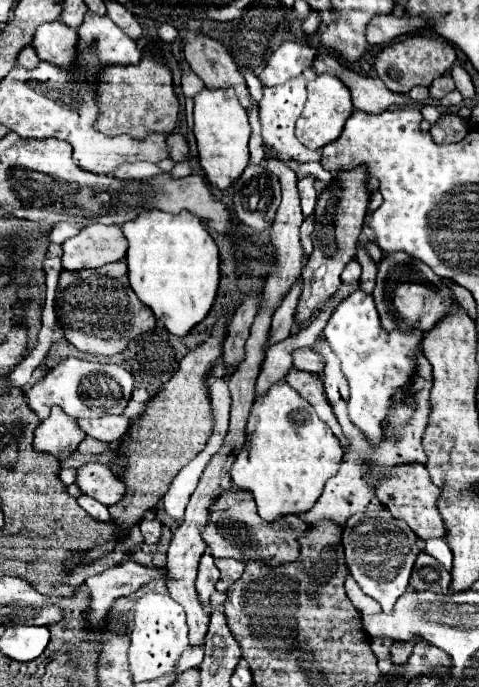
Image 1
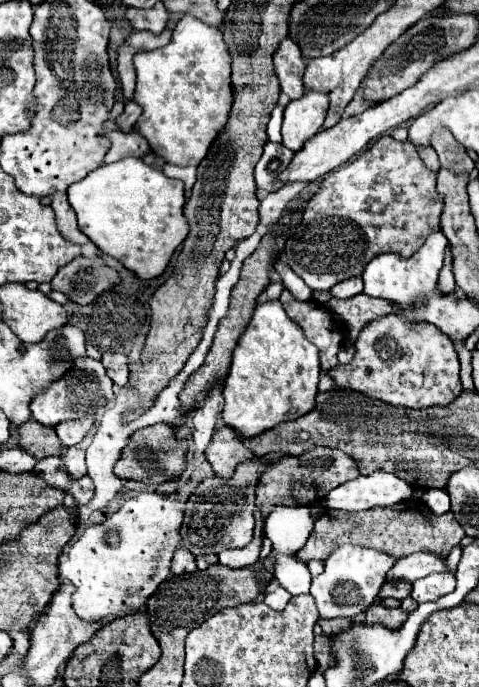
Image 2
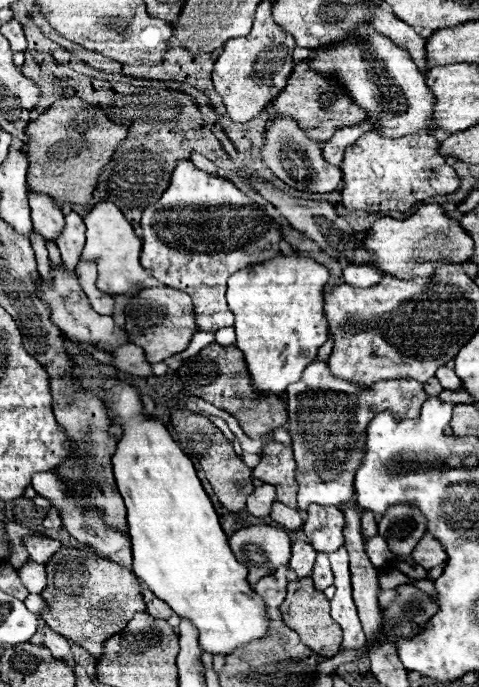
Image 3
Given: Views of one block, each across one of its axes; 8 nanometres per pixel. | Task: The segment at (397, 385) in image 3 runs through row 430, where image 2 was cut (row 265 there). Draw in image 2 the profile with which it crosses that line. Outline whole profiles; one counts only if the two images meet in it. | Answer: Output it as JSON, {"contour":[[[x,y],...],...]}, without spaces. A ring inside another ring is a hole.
{"contour":[[[380,136],[354,162],[340,166],[322,180],[320,190],[308,200],[304,208],[302,222],[286,240],[284,258],[286,264],[312,290],[330,290],[342,280],[360,276],[364,266],[382,252],[394,252],[402,258],[410,258],[426,242],[426,238],[438,230],[440,214],[442,198],[438,198],[436,190],[436,172],[424,166],[410,142],[398,142],[392,136]]]}

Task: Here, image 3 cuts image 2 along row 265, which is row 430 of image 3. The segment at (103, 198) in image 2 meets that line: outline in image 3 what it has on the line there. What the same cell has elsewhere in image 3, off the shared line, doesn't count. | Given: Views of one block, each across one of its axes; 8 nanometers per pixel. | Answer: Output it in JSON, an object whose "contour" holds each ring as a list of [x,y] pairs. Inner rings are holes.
{"contour":[[[106,378],[102,388],[106,392],[104,406],[110,422],[122,426],[122,436],[112,456],[112,464],[118,490],[128,510],[128,536],[132,540],[136,576],[142,578],[148,588],[178,616],[186,616],[194,622],[200,632],[200,646],[210,654],[230,654],[230,650],[254,638],[266,636],[266,604],[246,582],[246,566],[238,564],[238,560],[230,552],[228,536],[220,528],[218,514],[196,476],[192,460],[180,450],[180,446],[172,440],[170,432],[160,420],[144,414],[136,386],[126,384],[118,378]]]}

